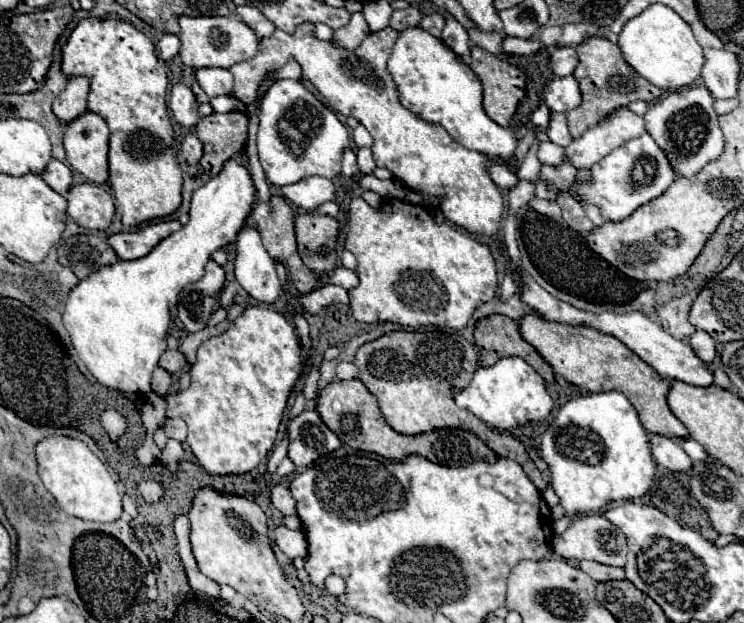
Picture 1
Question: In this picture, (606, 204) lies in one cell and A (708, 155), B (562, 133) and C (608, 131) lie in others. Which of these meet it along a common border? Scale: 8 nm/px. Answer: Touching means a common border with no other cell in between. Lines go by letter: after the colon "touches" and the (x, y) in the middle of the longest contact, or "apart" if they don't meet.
A: touches (663, 152)
B: apart
C: touches (616, 148)

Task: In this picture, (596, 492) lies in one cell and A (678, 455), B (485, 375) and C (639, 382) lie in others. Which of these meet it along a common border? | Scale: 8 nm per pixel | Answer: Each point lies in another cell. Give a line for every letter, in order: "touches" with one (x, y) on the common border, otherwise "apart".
A: touches (651, 451)
B: touches (553, 413)
C: touches (629, 402)

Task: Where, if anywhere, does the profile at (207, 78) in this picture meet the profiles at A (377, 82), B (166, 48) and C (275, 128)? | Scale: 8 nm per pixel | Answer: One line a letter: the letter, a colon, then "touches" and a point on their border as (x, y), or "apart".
A: touches (233, 79)
B: apart
C: apart

